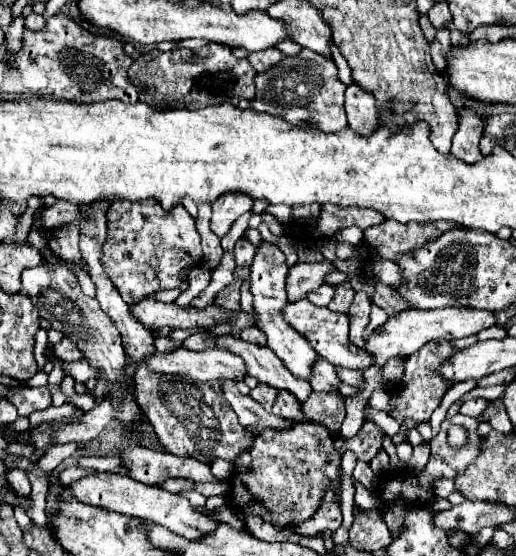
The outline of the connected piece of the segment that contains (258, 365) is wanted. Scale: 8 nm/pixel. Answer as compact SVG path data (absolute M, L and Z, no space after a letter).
M223 334L223 336L217 336L217 338L219 338L219 340L217 340L217 346L213 346L213 348L223 348L223 350L231 350L233 354L239 354L239 356L245 360L245 364L247 364L249 376L255 376L259 382L269 384L269 386L273 386L273 388L283 388L283 390L291 392L299 402L305 402L305 400L309 398L309 394L311 394L311 384L309 384L307 380L303 380L303 378L297 378L297 376L289 374L287 366L285 366L267 346L253 346L253 344L249 344L249 342L241 342L239 338L233 338L231 334Z

